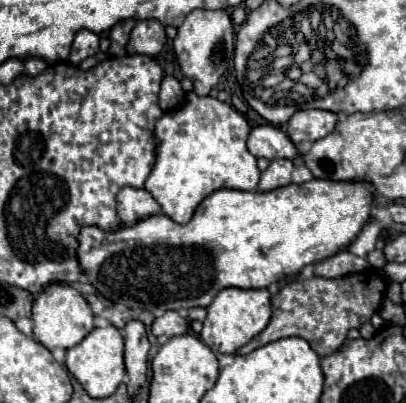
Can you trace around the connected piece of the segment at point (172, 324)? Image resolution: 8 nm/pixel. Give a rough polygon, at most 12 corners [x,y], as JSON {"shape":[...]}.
{"shape":[[166,312],[152,324],[154,336],[188,332],[188,320],[180,312]]}

